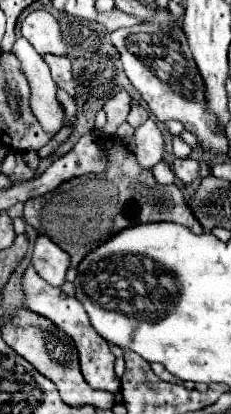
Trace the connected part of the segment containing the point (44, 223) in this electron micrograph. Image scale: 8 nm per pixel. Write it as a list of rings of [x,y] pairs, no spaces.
[[[100,139],[100,145],[110,159],[110,165],[104,173],[70,179],[56,191],[26,201],[24,207],[26,223],[30,223],[40,235],[54,241],[72,257],[68,281],[74,281],[76,267],[90,251],[120,233],[124,227],[172,221],[188,227],[196,235],[204,231],[200,223],[196,223],[192,211],[188,211],[184,195],[176,185],[156,183],[152,173],[144,171],[140,163],[136,163],[136,157],[122,143],[116,143],[114,139]]]

